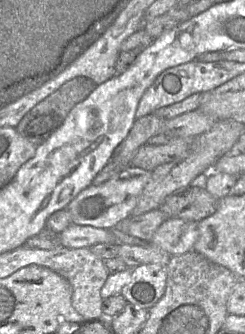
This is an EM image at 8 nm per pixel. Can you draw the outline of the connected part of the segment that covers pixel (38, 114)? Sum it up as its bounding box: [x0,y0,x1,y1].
[16,76,95,146]

